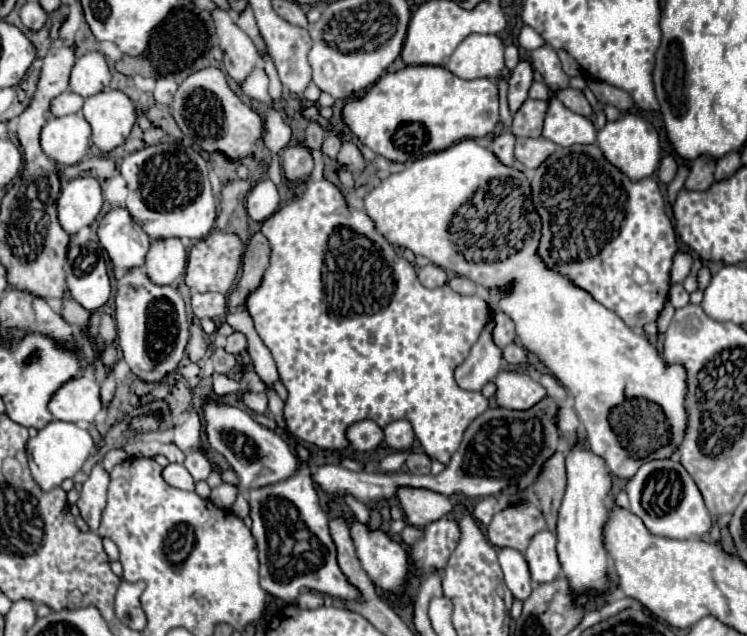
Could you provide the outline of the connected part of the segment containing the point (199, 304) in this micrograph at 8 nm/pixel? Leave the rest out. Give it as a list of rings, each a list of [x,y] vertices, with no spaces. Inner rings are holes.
[[[218,292],[192,294],[192,310],[196,318],[222,318],[228,312],[228,298]]]

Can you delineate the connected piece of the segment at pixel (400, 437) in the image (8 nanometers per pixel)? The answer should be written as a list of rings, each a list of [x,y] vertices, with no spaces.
[[[394,420],[384,428],[384,440],[386,440],[388,448],[392,448],[396,452],[406,452],[412,446],[412,442],[416,440],[416,436],[414,436],[414,430],[408,420]]]

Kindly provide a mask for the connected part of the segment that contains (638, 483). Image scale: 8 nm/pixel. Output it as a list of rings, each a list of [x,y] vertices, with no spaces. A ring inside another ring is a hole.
[[[652,460],[640,466],[634,478],[628,480],[626,492],[630,498],[630,510],[640,516],[646,528],[656,536],[666,538],[700,538],[706,536],[712,526],[712,516],[706,510],[704,498],[692,480],[692,476],[684,470],[680,462],[674,460]]]

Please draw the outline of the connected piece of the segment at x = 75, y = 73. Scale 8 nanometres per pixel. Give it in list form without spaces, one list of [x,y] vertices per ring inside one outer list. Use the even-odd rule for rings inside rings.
[[[88,52],[82,58],[78,58],[72,68],[70,90],[88,98],[92,94],[106,90],[110,86],[110,80],[112,80],[112,74],[104,54]]]

